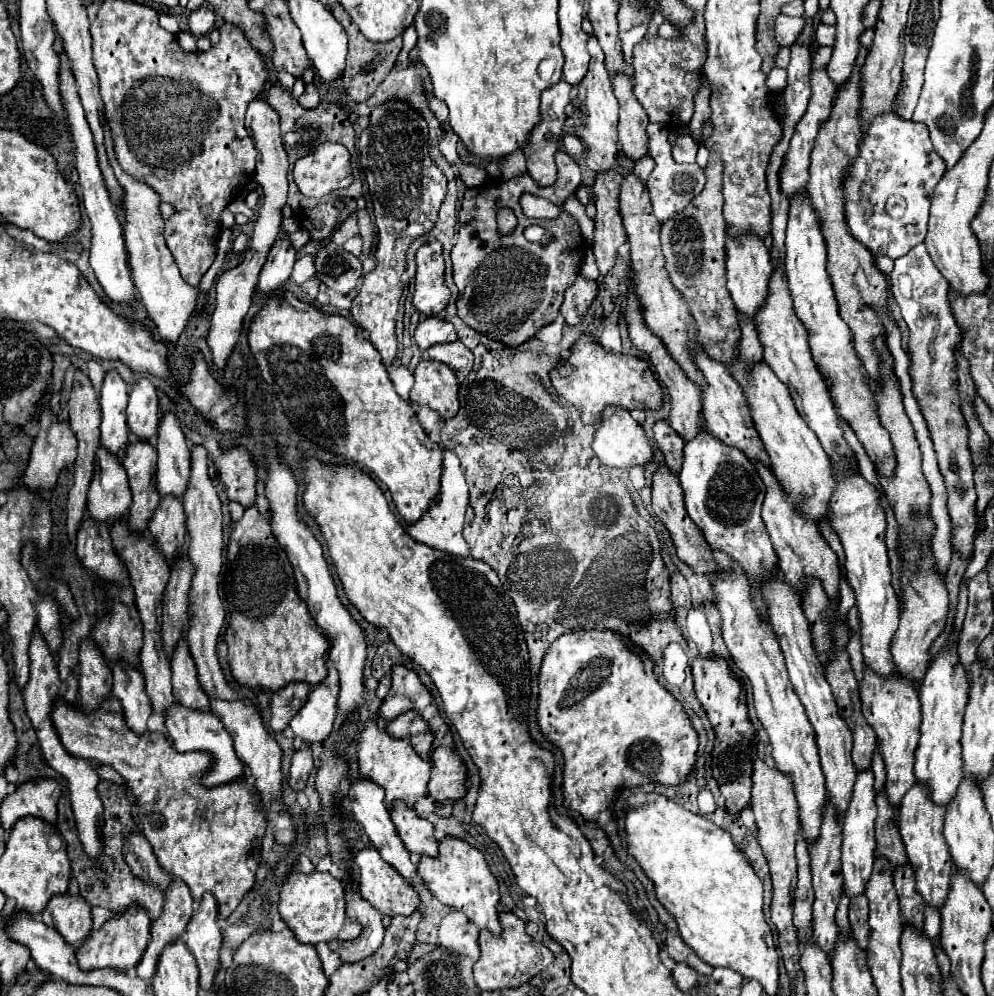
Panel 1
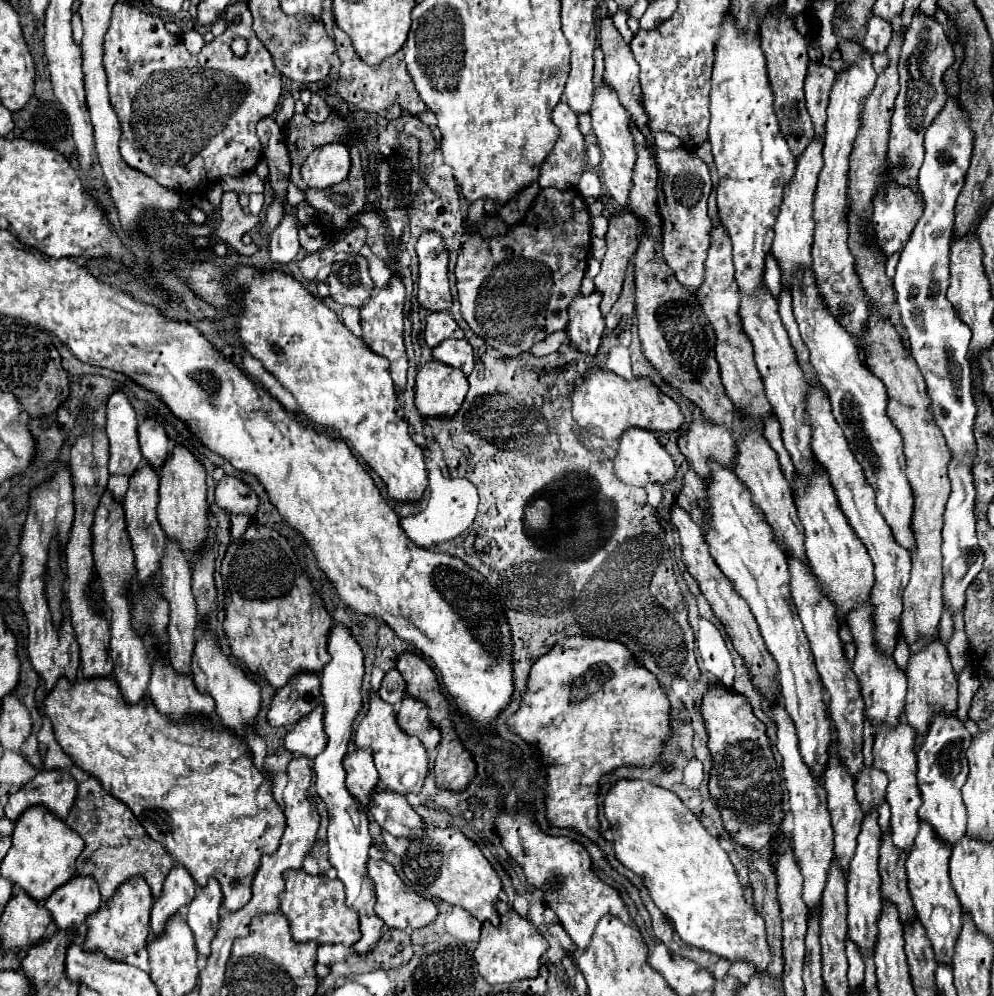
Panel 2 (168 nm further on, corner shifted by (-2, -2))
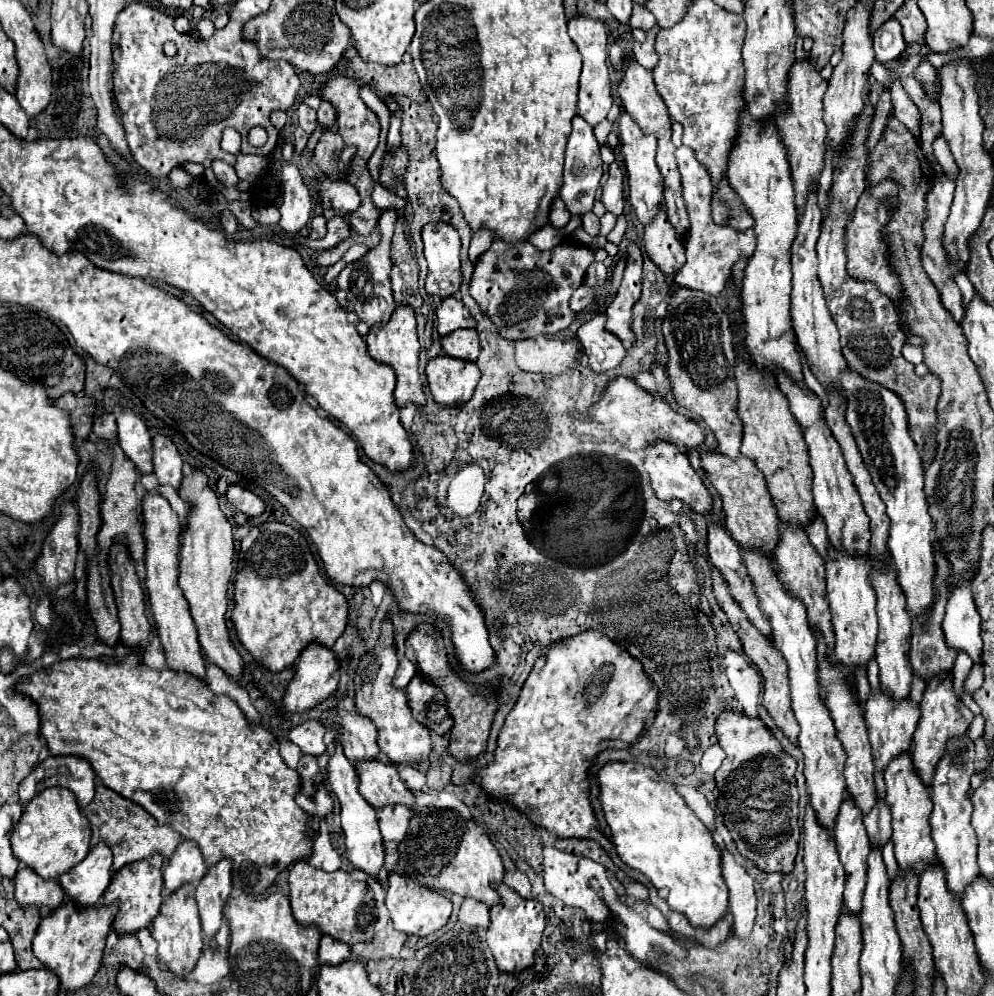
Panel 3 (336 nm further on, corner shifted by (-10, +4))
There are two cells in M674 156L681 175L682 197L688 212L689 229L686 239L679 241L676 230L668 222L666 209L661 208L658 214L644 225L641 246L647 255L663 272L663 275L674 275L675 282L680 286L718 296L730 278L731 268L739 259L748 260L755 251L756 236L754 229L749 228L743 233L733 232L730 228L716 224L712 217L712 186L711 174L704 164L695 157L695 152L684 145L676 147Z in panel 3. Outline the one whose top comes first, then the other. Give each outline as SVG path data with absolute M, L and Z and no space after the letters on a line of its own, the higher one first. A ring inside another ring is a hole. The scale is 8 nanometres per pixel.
M684 145L676 147L674 156L681 175L682 197L688 212L689 229L686 239L682 241L686 261L674 275L675 282L680 286L718 296L730 278L731 268L739 259L748 260L755 251L756 236L754 229L749 228L743 233L733 232L730 228L716 224L712 217L712 186L711 174L704 164L695 157L695 152Z
M664 208L660 209L651 222L644 225L641 246L663 275L676 275L686 261L682 241L676 237L676 230L668 222Z

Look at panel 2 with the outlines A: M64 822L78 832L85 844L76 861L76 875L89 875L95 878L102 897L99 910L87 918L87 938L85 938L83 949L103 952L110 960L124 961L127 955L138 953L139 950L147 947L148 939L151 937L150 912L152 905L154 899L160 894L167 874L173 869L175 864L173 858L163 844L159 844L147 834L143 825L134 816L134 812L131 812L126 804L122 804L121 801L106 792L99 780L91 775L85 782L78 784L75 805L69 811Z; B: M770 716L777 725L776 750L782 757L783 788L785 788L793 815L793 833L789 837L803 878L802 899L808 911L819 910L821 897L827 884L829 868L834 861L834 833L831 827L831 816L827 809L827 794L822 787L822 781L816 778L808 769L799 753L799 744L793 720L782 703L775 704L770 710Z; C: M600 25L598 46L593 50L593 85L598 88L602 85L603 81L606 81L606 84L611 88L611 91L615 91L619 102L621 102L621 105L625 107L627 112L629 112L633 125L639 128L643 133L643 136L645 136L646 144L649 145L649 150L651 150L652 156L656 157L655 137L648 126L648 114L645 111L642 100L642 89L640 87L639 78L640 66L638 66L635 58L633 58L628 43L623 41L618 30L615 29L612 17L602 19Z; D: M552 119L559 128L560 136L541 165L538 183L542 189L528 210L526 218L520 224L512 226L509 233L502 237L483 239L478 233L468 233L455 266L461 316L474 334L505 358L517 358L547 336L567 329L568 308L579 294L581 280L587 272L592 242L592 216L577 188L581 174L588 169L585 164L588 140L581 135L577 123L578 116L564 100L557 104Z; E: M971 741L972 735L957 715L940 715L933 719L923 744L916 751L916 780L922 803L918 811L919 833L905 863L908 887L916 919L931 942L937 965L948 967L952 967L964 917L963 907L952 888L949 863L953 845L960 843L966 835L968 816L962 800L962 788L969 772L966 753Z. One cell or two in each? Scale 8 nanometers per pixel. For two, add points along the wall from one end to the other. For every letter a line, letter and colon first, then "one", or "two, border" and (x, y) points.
A: two, border (154, 898), (142, 876), (136, 874), (125, 880), (108, 900), (102, 901)
B: one
C: two, border (598, 44), (604, 56), (604, 80)
D: two, border (542, 189), (544, 187), (554, 187), (560, 190), (567, 188), (577, 190)
E: two, border (920, 821), (925, 822), (951, 847)

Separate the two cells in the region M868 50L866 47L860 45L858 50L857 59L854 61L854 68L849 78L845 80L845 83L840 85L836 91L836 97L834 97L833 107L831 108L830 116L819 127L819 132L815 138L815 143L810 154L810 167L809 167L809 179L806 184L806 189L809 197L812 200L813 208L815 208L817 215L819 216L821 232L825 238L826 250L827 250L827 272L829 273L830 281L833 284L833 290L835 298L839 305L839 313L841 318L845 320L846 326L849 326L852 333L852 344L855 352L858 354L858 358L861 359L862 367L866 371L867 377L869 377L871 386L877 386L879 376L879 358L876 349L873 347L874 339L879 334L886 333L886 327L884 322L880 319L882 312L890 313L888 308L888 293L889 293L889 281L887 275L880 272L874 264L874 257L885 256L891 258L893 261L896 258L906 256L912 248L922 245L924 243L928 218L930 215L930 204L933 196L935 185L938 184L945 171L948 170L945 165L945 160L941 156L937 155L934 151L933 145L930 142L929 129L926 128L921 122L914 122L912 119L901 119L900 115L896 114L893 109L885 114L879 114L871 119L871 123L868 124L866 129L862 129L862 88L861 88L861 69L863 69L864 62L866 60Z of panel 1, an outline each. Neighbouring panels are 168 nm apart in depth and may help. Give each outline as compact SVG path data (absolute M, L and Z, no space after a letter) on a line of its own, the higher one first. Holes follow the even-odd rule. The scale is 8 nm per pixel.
M860 45L857 59L854 61L852 74L849 75L845 83L840 85L839 89L836 91L836 97L834 97L830 116L828 116L819 127L819 132L817 133L810 154L809 179L806 184L806 189L812 200L813 208L815 208L819 216L821 232L825 238L827 272L833 284L835 298L837 298L839 305L839 313L841 314L841 318L845 320L846 326L849 326L849 329L851 329L852 344L855 352L857 352L858 358L861 359L862 367L864 367L864 371L866 371L866 375L869 377L871 386L875 387L877 386L878 380L880 380L880 376L878 372L879 358L876 349L873 347L873 342L876 336L886 333L886 327L883 325L884 322L880 319L880 315L882 312L890 313L888 308L889 281L887 275L880 272L875 266L873 254L869 253L869 250L866 250L866 246L861 245L860 242L854 241L854 238L850 237L850 233L847 232L841 187L844 170L849 166L849 163L853 162L853 159L857 157L858 144L861 141L863 131L861 118L861 69L863 69L867 54L867 48Z
M894 109L873 117L868 127L862 131L857 157L849 163L842 175L843 212L850 237L866 246L866 250L874 257L885 256L893 261L906 256L912 248L922 245L933 191L946 170L948 168L945 160L937 155L930 142L929 129L921 122L901 119Z

